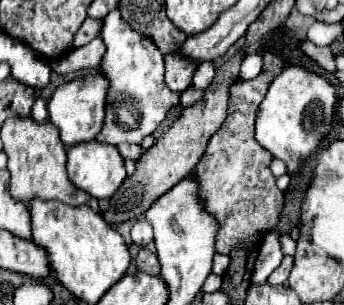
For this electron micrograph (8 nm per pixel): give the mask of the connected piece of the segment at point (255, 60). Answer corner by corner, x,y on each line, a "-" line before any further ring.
247,54
245,60
241,62
241,80
251,80
261,72
263,66
263,58
261,54

